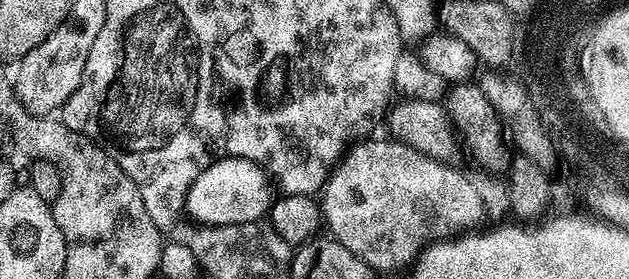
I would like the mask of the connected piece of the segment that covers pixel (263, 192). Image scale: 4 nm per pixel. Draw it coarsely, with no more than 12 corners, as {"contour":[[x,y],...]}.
{"contour":[[221,156],[186,195],[205,226],[260,222],[273,183],[250,159]]}

